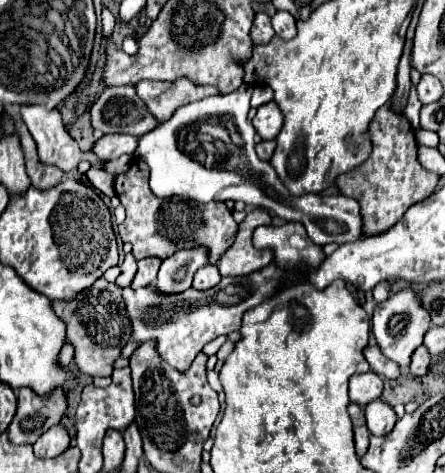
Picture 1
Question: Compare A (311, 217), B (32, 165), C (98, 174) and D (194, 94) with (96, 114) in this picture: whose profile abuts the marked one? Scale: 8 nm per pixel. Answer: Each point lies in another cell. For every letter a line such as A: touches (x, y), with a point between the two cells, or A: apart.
A: touches (151, 130)
B: apart
C: apart
D: touches (146, 105)

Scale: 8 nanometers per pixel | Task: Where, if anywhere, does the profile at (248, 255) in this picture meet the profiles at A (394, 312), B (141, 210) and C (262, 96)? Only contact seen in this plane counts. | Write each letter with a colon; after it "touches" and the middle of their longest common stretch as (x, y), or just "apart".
A: apart
B: touches (230, 245)
C: apart

